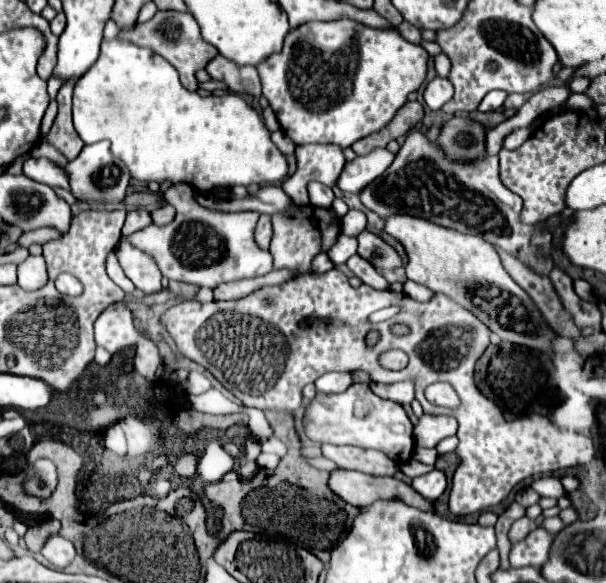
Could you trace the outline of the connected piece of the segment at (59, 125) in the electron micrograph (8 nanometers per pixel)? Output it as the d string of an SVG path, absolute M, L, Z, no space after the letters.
M63 84L59 88L57 94L57 104L59 104L59 112L57 118L51 126L49 138L47 142L53 144L55 148L59 148L67 160L73 160L79 156L81 148L85 146L83 140L77 136L73 122L71 122L71 94L73 94L73 86L71 84Z

